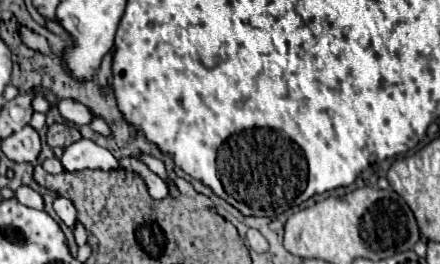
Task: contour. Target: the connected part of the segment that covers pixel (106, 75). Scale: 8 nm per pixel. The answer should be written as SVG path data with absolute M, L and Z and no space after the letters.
M113 46L112 49L103 58L101 66L97 71L96 77L99 87L106 86L108 84L108 79L112 76L111 66L114 50L115 47Z

